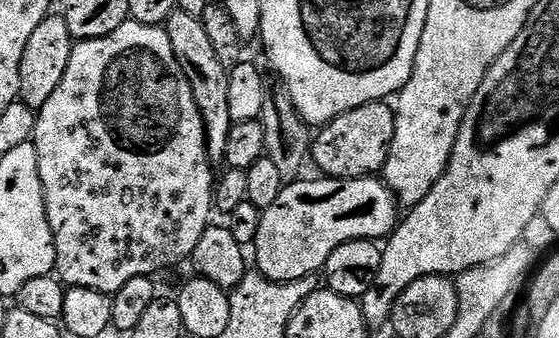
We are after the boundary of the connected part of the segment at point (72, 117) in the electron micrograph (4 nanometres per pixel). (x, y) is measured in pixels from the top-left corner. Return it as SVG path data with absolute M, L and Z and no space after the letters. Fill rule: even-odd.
M129 18L127 23L118 26L118 29L108 36L97 39L81 39L75 44L70 53L70 65L66 65L66 73L54 89L50 101L38 109L36 116L36 130L31 142L36 146L38 153L38 173L42 177L44 190L44 204L46 217L50 221L50 229L56 246L56 270L61 283L68 287L94 289L104 295L115 295L126 281L134 281L134 277L143 275L152 277L155 271L164 271L175 263L191 260L198 241L202 241L202 233L213 222L214 204L212 202L212 188L214 186L214 171L208 160L208 135L204 132L204 115L200 112L200 103L196 100L196 91L188 80L189 72L174 53L163 26L155 27L139 23Z

